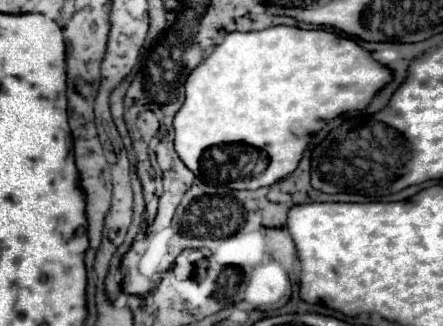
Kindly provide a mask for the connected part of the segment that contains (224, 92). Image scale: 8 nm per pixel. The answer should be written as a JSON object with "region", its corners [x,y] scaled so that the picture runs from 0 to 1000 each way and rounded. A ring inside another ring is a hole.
{"region":[[[632,77],[632,83],[605,83],[596,95],[560,95],[560,101],[515,101],[506,113],[506,126],[483,150],[483,163],[451,193],[451,206],[442,206],[442,218],[433,218],[433,230],[424,230],[424,255],[420,255],[420,310],[415,328],[406,328],[406,340],[393,359],[393,402],[397,402],[397,426],[393,426],[393,451],[397,469],[406,475],[406,488],[415,494],[415,506],[438,525],[438,537],[447,549],[456,549],[470,567],[506,567],[515,580],[587,580],[587,574],[609,574],[619,561],[628,561],[632,549],[641,549],[646,537],[655,537],[695,439],[704,433],[709,408],[722,402],[731,390],[731,371],[758,365],[786,340],[822,340],[840,298],[871,261],[885,255],[885,218],[862,199],[858,187],[844,181],[844,169],[813,144],[799,120],[763,107],[754,95],[731,95],[731,89],[677,89],[677,83],[650,83],[650,77]]]}

